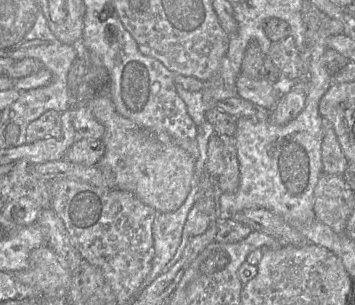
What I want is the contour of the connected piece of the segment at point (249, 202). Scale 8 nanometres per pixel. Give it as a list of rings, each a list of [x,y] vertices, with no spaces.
[[[327,16],[321,17],[319,29],[314,37],[311,66],[309,71],[309,92],[306,103],[299,115],[285,125],[275,125],[269,121],[269,110],[258,108],[253,118],[236,120],[237,130],[234,142],[239,162],[240,183],[236,192],[222,193],[220,196],[221,216],[232,217],[232,214],[250,208],[264,208],[283,219],[296,219],[310,223],[316,219],[314,212],[314,188],[318,183],[322,170],[321,145],[325,131],[325,121],[319,113],[319,102],[331,86],[334,75],[330,75],[324,67],[324,55],[327,38],[330,36],[327,27]]]

